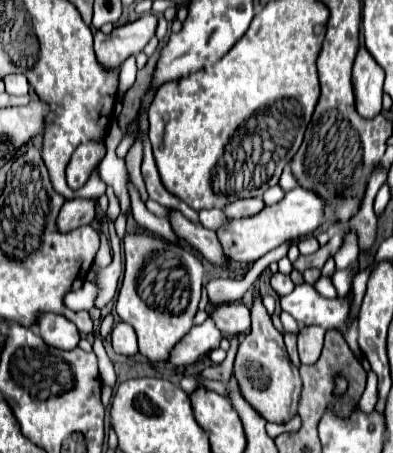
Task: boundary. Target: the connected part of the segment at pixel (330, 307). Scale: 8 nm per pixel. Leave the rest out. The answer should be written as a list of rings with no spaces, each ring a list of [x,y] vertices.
[[[298,284],[288,296],[280,298],[280,306],[290,312],[296,322],[302,322],[304,326],[318,324],[322,328],[338,328],[354,356],[364,362],[364,356],[356,342],[356,320],[348,322],[348,308],[350,308],[350,296],[348,298],[324,298],[318,294],[318,290],[312,284]]]

